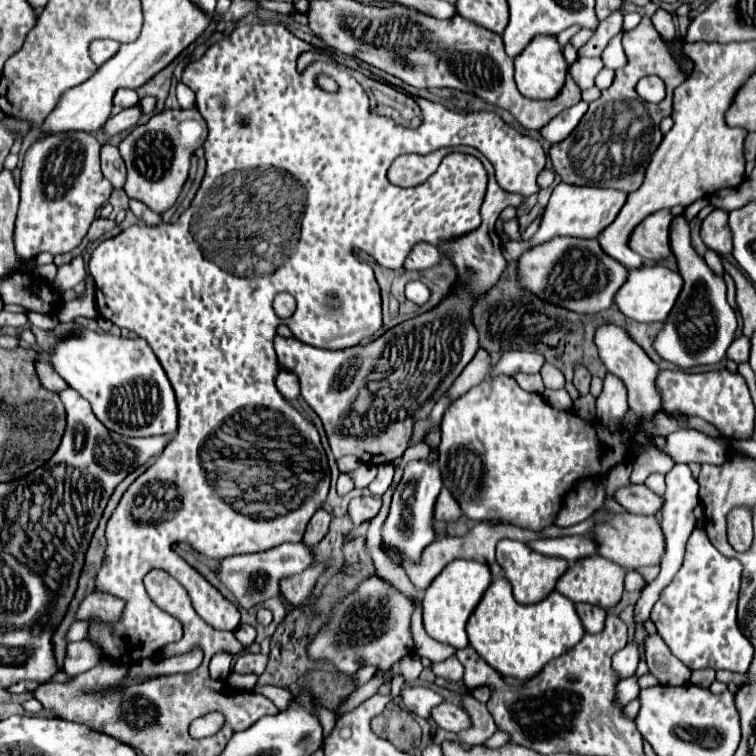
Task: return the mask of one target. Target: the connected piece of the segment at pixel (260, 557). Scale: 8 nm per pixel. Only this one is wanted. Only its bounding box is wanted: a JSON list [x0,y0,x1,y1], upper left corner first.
[219,542,315,608]

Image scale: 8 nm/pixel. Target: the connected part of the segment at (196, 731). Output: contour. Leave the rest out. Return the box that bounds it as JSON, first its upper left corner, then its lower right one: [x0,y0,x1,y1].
[189,714,221,738]

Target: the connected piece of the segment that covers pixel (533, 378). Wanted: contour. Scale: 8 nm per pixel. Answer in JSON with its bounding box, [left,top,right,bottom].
[513,374,545,394]

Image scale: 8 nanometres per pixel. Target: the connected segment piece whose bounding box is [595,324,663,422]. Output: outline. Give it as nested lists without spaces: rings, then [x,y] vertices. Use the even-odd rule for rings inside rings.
[[[613,324],[601,326],[595,334],[595,344],[599,348],[599,356],[603,360],[603,364],[607,366],[607,370],[611,374],[615,374],[617,378],[621,378],[621,382],[627,388],[627,398],[629,398],[629,408],[631,412],[647,422],[651,416],[655,416],[657,412],[661,412],[661,394],[657,388],[657,374],[659,374],[659,366],[643,352],[643,348],[639,344],[635,344],[629,334]]]

